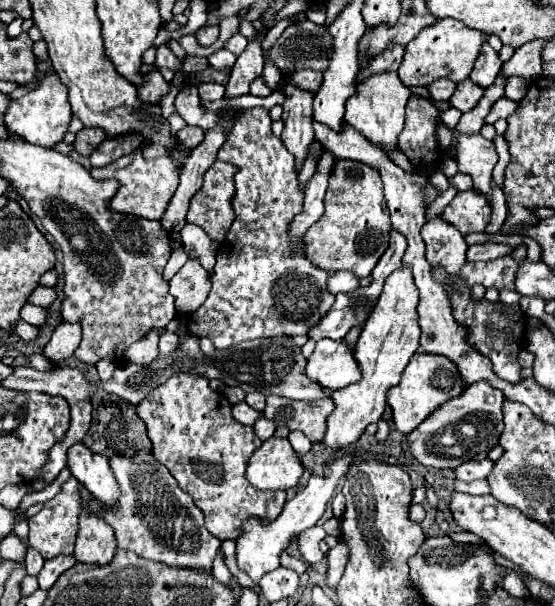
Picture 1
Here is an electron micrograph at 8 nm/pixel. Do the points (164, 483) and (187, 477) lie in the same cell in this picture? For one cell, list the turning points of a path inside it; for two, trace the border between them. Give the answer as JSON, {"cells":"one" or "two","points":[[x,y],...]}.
{"cells":"two","points":[[152,453],[155,460],[158,460],[164,467],[167,467],[173,478],[177,480],[179,488],[191,496],[195,504],[203,511],[207,528]]}

